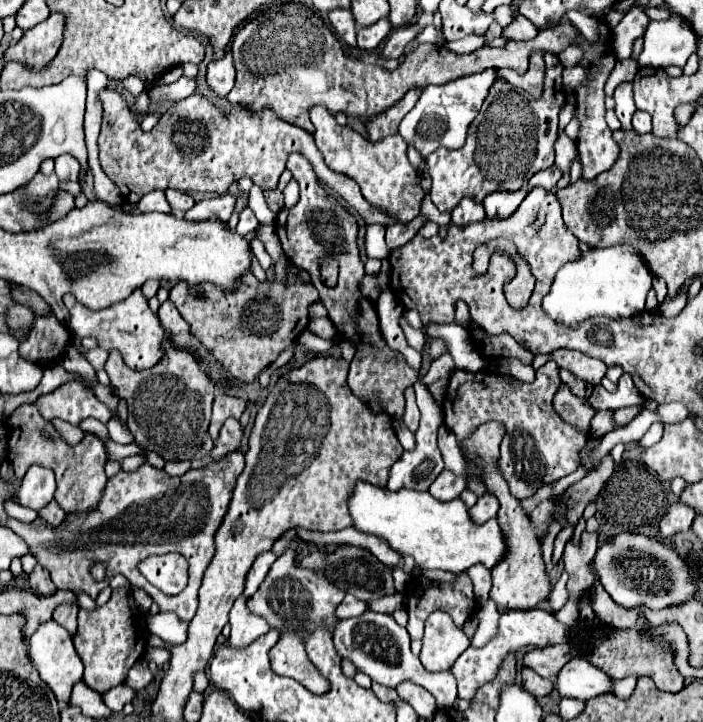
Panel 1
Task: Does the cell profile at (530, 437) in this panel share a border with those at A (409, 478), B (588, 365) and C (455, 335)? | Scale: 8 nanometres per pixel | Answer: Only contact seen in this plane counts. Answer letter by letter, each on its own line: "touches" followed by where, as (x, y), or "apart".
A: touches (442, 415)
B: touches (548, 361)
C: touches (469, 371)

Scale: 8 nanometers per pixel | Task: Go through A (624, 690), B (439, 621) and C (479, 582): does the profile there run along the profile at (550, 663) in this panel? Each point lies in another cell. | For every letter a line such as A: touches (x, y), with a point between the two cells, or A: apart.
A: apart
B: apart
C: apart

